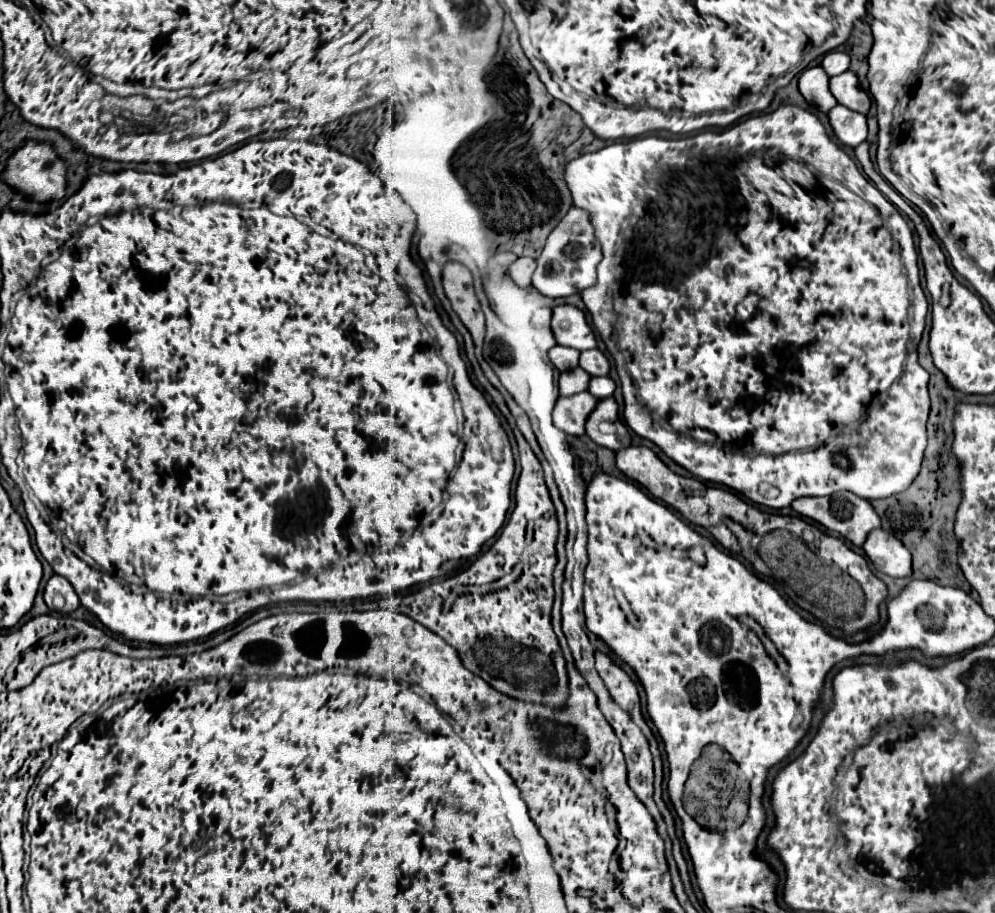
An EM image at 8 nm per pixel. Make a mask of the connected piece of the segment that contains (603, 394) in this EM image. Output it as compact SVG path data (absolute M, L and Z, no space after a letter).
M604 376L604 378L592 378L592 380L590 380L590 386L588 386L588 392L590 392L592 396L596 396L598 400L612 396L614 390L616 390L616 384L614 384L614 380L608 378L608 376Z

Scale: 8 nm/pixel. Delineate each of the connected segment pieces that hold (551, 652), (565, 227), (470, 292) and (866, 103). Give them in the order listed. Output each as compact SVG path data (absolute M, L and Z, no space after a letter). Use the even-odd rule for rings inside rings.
M514 430L518 444L522 444L522 474L518 478L516 486L516 508L508 520L508 524L502 528L498 540L492 544L488 552L479 556L477 560L466 570L461 571L442 580L438 584L430 584L414 594L400 596L400 594L388 594L382 600L370 602L372 608L390 608L404 612L406 616L414 618L434 634L438 634L442 640L446 640L450 646L454 646L460 654L462 664L486 680L492 688L498 692L512 696L522 702L542 704L548 708L562 708L562 704L568 698L568 672L566 672L566 660L562 656L558 638L552 630L550 614L552 614L552 602L554 602L554 588L552 588L552 574L558 562L556 556L556 538L558 538L558 518L556 508L552 504L550 492L544 482L544 472L534 456L530 444L520 434L520 430ZM512 672L520 676L536 674L538 686L512 686Z
M570 206L570 212L558 222L558 226L550 232L546 246L536 260L536 272L532 276L532 286L550 298L580 294L580 290L588 288L596 280L596 266L602 260L602 246L594 236L594 226L590 224L590 214L584 208Z
M450 262L446 264L444 272L442 272L442 284L444 284L444 292L452 302L454 312L460 316L462 324L470 330L474 344L476 344L476 358L486 374L486 378L494 384L494 388L498 388L500 392L504 392L504 386L500 384L500 380L496 378L494 370L488 366L488 362L482 358L482 342L484 342L484 332L486 332L486 324L484 324L484 314L480 310L480 302L474 294L474 286L472 286L472 274L466 266L458 264L458 262Z
M844 72L842 76L830 78L830 90L838 98L838 104L842 104L850 110L868 114L872 100L870 100L870 94L860 88L854 72Z

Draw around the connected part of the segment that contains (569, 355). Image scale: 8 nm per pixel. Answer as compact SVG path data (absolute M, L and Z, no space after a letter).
M554 346L550 352L548 352L552 364L560 370L560 372L566 372L570 368L576 368L578 366L578 356L580 352L574 350L574 348L566 348L566 346Z

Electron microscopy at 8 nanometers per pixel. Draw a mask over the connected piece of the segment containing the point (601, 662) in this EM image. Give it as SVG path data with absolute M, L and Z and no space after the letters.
M596 650L596 670L598 670L598 674L602 676L606 688L610 690L614 702L620 704L620 708L624 708L632 716L632 720L642 728L642 732L646 734L653 755L654 769L655 771L661 771L662 781L664 773L661 752L650 726L646 724L646 720L642 716L640 696L638 696L638 688L636 688L634 680L616 662L612 662L610 656L598 656L598 654L604 654L604 652Z

